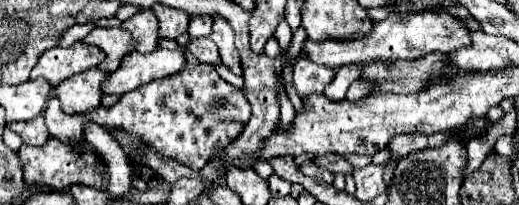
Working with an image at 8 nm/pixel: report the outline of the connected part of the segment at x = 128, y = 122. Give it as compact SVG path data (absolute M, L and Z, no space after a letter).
M198 62L194 66L186 66L184 70L180 70L180 74L168 76L168 78L160 78L156 82L150 82L148 86L142 86L140 90L132 90L124 96L120 96L120 100L112 106L112 108L96 108L90 110L86 114L64 114L58 100L50 98L48 106L44 108L44 118L46 118L46 126L48 132L62 140L62 142L78 142L82 138L82 126L92 120L100 126L118 126L126 132L134 132L138 136L142 136L142 140L146 144L150 144L152 148L160 150L166 158L174 158L194 170L202 170L206 166L206 162L210 160L212 148L220 148L220 146L228 146L230 142L234 142L234 138L244 130L246 122L250 120L250 104L244 98L242 90L228 84L226 80L220 78L220 74L216 72L216 68L212 64L206 62Z

